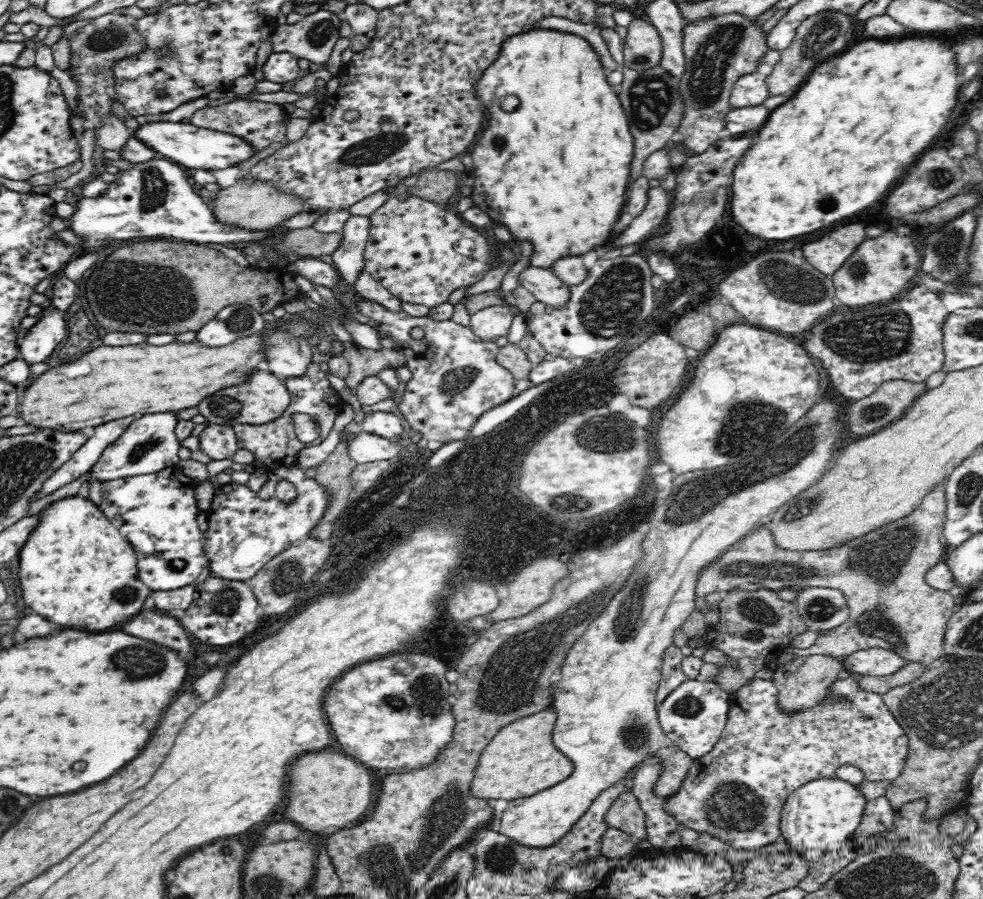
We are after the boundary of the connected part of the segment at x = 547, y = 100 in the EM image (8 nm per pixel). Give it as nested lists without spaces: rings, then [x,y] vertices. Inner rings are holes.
[[[540,28],[522,32],[504,40],[500,57],[486,71],[482,72],[480,80],[476,82],[476,93],[482,101],[482,105],[486,107],[486,123],[470,149],[473,164],[467,173],[474,176],[470,197],[474,207],[483,210],[490,216],[492,224],[502,224],[510,230],[514,244],[518,244],[518,248],[514,248],[517,253],[519,253],[522,240],[532,242],[534,254],[530,256],[529,266],[550,270],[554,262],[564,256],[582,256],[582,254],[592,251],[592,248],[606,244],[610,240],[608,236],[612,234],[612,226],[622,212],[622,206],[626,202],[624,194],[628,190],[626,186],[630,180],[634,140],[628,130],[625,110],[623,106],[620,106],[616,92],[610,90],[610,84],[606,82],[607,73],[608,71],[602,66],[600,57],[584,38],[568,32]]]

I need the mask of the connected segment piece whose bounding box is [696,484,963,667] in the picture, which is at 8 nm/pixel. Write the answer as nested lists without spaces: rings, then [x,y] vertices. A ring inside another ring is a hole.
[[[943,484],[934,488],[924,496],[923,501],[914,512],[891,522],[883,528],[870,532],[863,538],[858,538],[841,545],[839,548],[812,551],[785,551],[774,543],[774,537],[770,533],[766,523],[756,528],[750,535],[741,539],[734,547],[718,556],[714,564],[708,568],[702,568],[698,582],[696,582],[696,596],[706,596],[710,592],[722,592],[732,590],[734,586],[740,586],[744,582],[760,584],[762,588],[779,591],[783,588],[791,588],[801,591],[803,588],[822,586],[841,590],[847,598],[849,605],[849,618],[838,628],[829,631],[821,631],[821,635],[809,648],[782,648],[784,653],[794,653],[801,657],[806,655],[828,655],[836,658],[845,658],[859,650],[867,648],[884,648],[896,652],[906,659],[906,662],[918,661],[927,667],[936,659],[944,659],[943,649],[944,635],[948,619],[954,614],[952,608],[957,603],[963,603],[953,593],[938,590],[928,585],[925,579],[926,573],[936,564],[944,562],[948,553],[943,540],[943,531],[946,516],[946,499]]]

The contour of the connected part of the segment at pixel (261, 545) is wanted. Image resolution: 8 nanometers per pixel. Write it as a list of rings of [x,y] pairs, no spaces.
[[[297,466],[288,470],[288,480],[296,489],[296,500],[290,504],[277,499],[275,489],[278,482],[270,479],[258,492],[232,482],[217,489],[208,511],[209,526],[204,532],[204,553],[210,576],[224,580],[248,580],[290,544],[306,538],[319,523],[327,509],[329,494],[315,479],[306,479],[305,470],[300,469]]]

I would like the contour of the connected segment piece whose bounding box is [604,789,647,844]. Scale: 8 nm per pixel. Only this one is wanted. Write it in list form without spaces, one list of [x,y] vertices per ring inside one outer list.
[[[630,789],[614,800],[604,816],[604,821],[608,827],[630,834],[636,844],[647,839],[644,811]]]

